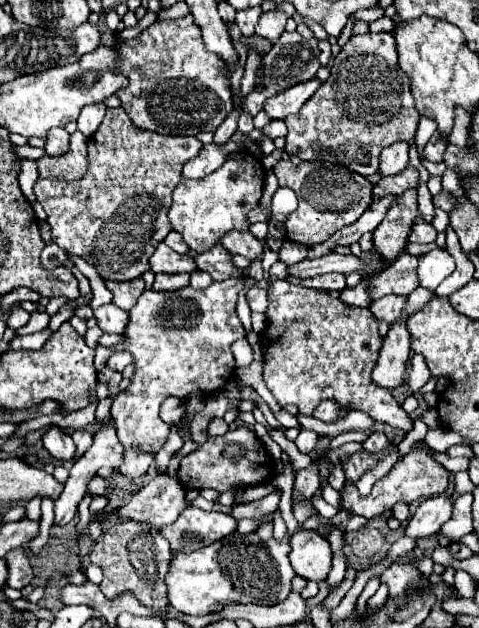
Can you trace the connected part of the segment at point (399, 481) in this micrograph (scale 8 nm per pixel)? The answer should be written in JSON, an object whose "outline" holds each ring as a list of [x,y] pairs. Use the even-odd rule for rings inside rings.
{"outline":[[[422,443],[422,447],[414,447],[408,455],[402,457],[402,461],[398,461],[390,473],[380,479],[372,493],[368,497],[360,497],[356,487],[354,485],[344,485],[346,487],[346,495],[344,499],[340,499],[340,509],[348,509],[356,515],[362,515],[366,519],[372,519],[372,517],[378,517],[386,511],[390,511],[396,503],[412,503],[412,501],[418,501],[418,499],[428,499],[428,497],[434,497],[434,495],[440,495],[446,491],[448,487],[448,479],[450,479],[450,471],[446,471],[432,455],[432,449]]]}

